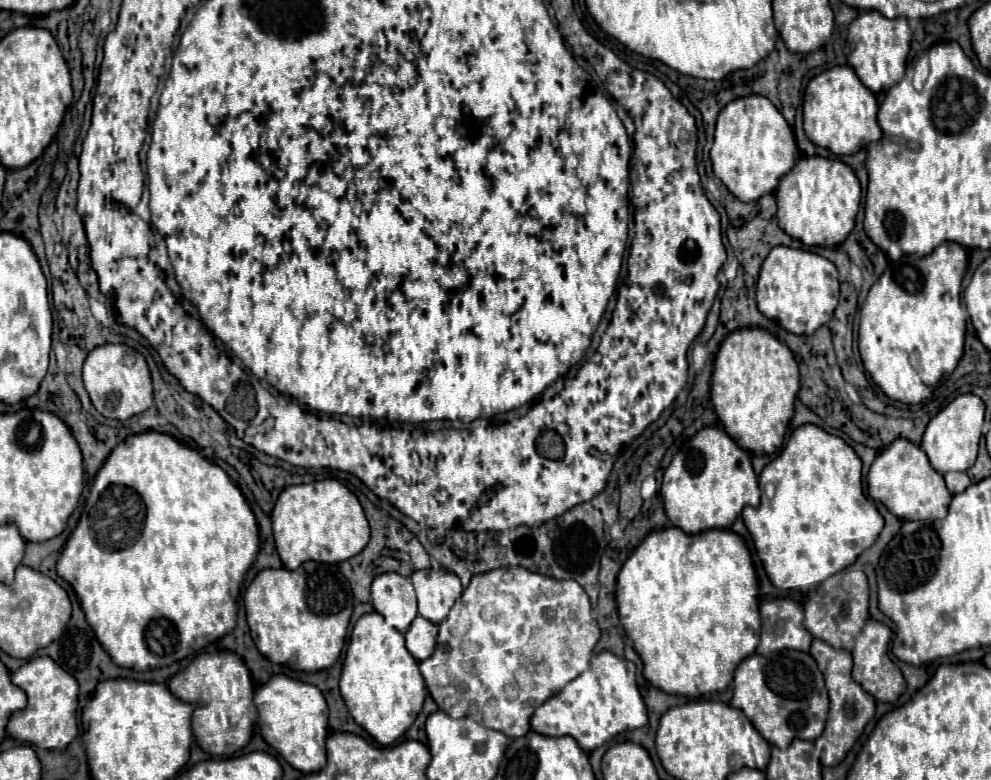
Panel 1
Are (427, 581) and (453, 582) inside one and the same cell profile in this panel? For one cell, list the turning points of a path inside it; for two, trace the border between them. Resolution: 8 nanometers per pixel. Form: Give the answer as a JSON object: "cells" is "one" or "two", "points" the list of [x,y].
{"cells":"one","points":[[440,581]]}

